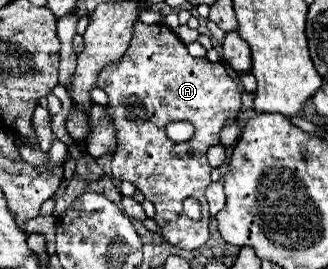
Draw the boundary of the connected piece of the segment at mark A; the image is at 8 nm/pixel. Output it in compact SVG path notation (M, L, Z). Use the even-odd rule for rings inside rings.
M139 21L129 49L121 61L101 69L97 85L109 97L107 109L117 129L117 151L111 163L113 179L133 183L155 205L155 223L169 245L187 251L203 247L209 237L209 207L203 195L211 185L205 153L219 143L219 131L225 121L239 113L241 95L235 79L223 63L213 65L205 57L187 55L183 41L167 25L145 25ZM173 121L189 121L195 127L195 135L179 143L179 153L177 145L165 135L165 127ZM189 151L195 151L195 155L191 157ZM187 197L201 203L199 221L191 221L185 215L183 201Z

